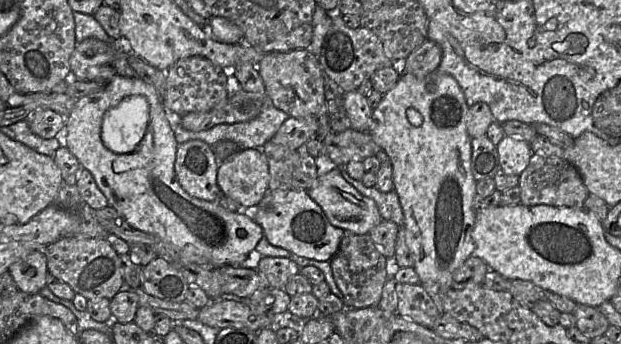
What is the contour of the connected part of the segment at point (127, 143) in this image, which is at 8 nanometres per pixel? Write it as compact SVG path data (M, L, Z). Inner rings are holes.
M144 96L125 97L117 106L109 109L102 121L101 138L112 152L122 154L133 151L142 141L149 122L149 105Z

